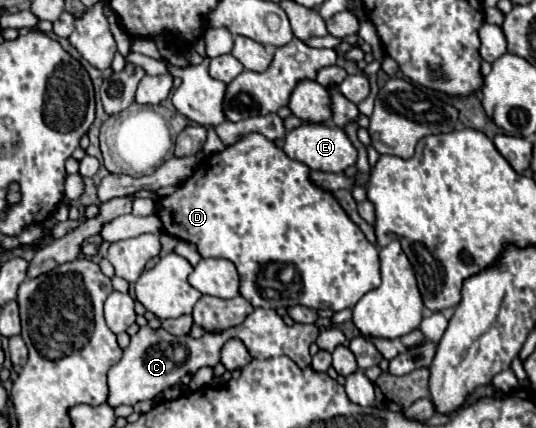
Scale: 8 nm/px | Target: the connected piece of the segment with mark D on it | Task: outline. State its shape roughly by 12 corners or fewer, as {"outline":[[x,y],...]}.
{"outline":[[260,132],[158,200],[254,308],[354,308],[378,248]]}

